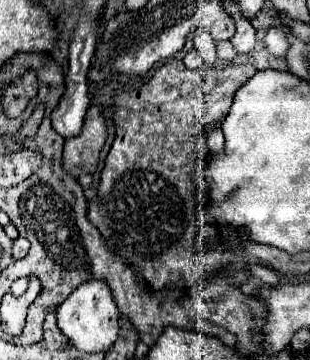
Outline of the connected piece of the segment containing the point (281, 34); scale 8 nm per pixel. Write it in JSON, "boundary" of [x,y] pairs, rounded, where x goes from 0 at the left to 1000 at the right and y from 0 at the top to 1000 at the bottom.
{"boundary":[[[919,69],[868,81],[868,92],[855,97],[855,125],[881,158],[894,158],[894,164],[919,158],[926,136],[932,136],[932,97],[939,97],[939,81]]]}

